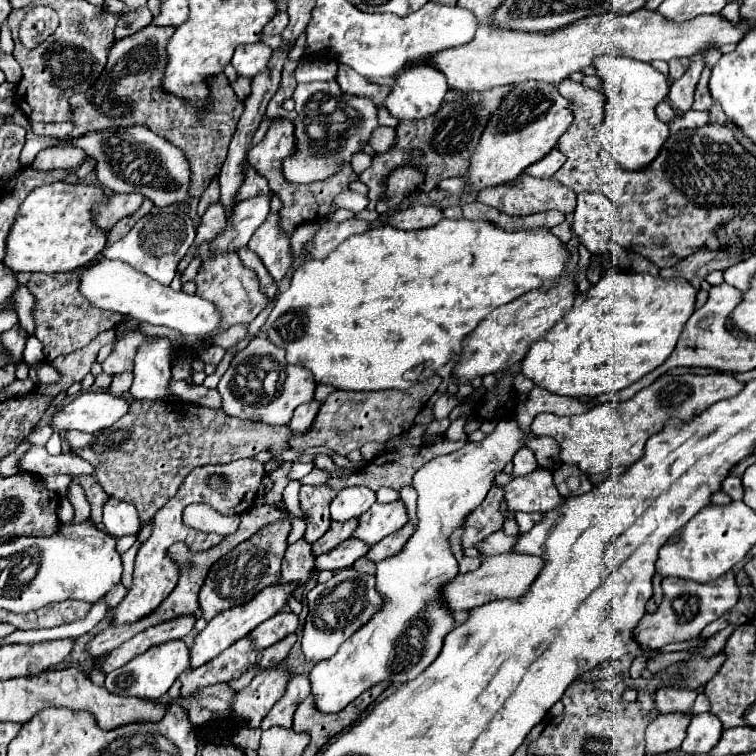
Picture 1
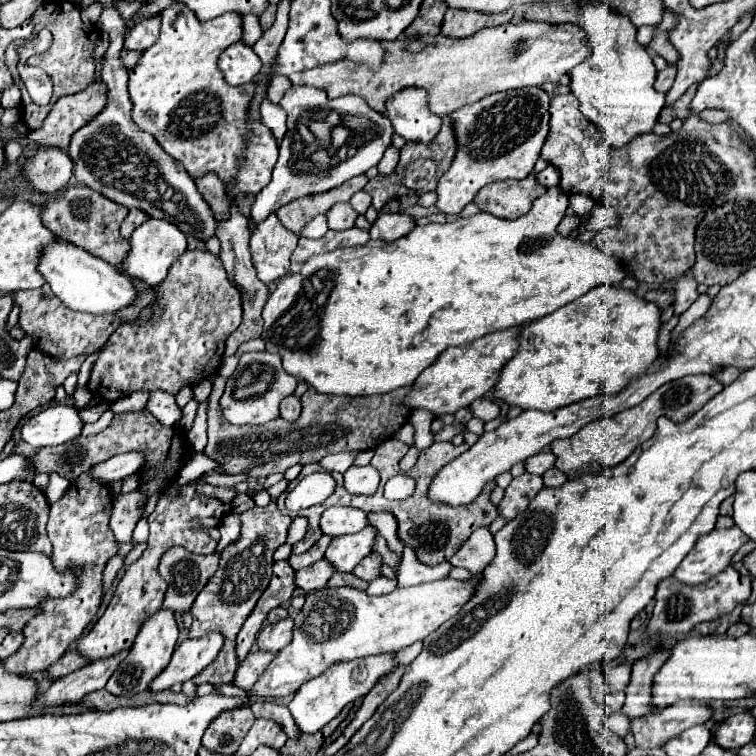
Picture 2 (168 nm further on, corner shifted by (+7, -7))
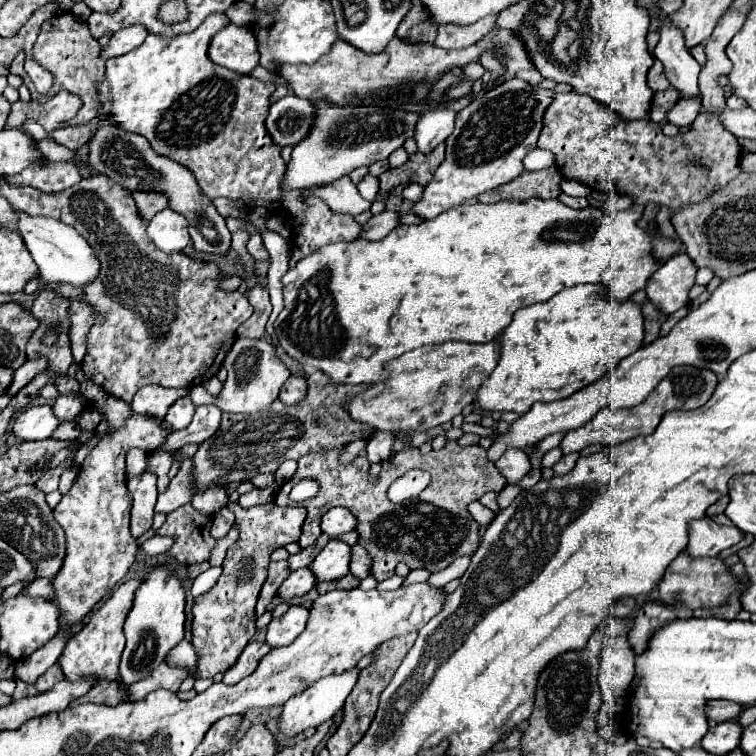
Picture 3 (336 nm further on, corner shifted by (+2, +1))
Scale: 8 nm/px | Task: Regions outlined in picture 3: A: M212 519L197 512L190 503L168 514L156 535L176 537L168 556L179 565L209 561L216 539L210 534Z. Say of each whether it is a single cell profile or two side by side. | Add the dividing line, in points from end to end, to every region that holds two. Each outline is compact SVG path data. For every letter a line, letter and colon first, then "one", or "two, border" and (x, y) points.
A: one

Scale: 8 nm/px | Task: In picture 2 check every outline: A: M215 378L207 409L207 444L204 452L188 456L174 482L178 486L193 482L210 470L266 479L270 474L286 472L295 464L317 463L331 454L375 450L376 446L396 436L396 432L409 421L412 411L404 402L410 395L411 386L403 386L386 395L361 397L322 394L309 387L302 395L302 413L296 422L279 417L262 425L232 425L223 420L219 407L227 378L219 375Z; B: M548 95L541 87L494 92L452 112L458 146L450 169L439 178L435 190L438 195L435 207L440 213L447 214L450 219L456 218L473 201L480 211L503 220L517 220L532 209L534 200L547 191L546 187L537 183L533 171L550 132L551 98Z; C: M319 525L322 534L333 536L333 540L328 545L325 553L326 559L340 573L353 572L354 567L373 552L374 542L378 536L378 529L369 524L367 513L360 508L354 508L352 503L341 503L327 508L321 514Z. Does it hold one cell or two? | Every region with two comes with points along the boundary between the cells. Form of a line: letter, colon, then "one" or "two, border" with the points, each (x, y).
A: two, border (202, 452), (215, 460), (225, 472)
B: two, border (533, 174), (522, 179), (506, 178), (491, 181), (475, 195), (474, 200)
C: two, border (368, 522), (354, 533), (342, 533), (333, 537)

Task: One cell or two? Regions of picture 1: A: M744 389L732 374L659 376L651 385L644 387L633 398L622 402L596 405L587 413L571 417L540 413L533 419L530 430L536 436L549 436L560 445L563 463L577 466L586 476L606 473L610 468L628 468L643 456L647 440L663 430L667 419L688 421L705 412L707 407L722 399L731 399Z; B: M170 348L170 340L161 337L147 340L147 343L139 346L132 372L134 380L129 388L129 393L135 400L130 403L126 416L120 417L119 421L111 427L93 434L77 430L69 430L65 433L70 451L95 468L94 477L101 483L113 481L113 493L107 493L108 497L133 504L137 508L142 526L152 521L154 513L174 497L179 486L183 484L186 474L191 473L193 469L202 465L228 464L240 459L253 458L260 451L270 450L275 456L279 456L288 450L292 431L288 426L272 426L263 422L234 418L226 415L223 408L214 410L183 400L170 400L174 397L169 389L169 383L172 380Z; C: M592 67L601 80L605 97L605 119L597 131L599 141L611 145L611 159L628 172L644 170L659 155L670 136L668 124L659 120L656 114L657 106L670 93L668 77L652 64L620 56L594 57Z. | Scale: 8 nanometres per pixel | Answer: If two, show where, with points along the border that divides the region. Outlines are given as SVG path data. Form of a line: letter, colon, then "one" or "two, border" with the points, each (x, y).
A: one
B: two, border (135, 400), (152, 399), (169, 400)
C: one

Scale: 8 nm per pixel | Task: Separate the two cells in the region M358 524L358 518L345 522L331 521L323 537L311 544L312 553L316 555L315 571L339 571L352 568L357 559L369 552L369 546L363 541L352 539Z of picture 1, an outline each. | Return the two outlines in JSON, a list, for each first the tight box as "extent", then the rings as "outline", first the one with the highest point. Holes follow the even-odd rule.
[{"extent":[311,518,358,556],"outline":[[[358,518],[345,522],[331,521],[325,535],[311,544],[312,553],[316,556],[323,555],[323,553],[328,553],[331,549],[337,547],[342,541],[350,539],[351,535],[355,532],[357,524]]]},{"extent":[314,539,369,571],"outline":[[[346,539],[328,553],[316,556],[314,562],[315,571],[339,571],[352,568],[357,559],[364,557],[369,552],[369,546],[357,539]]]}]

